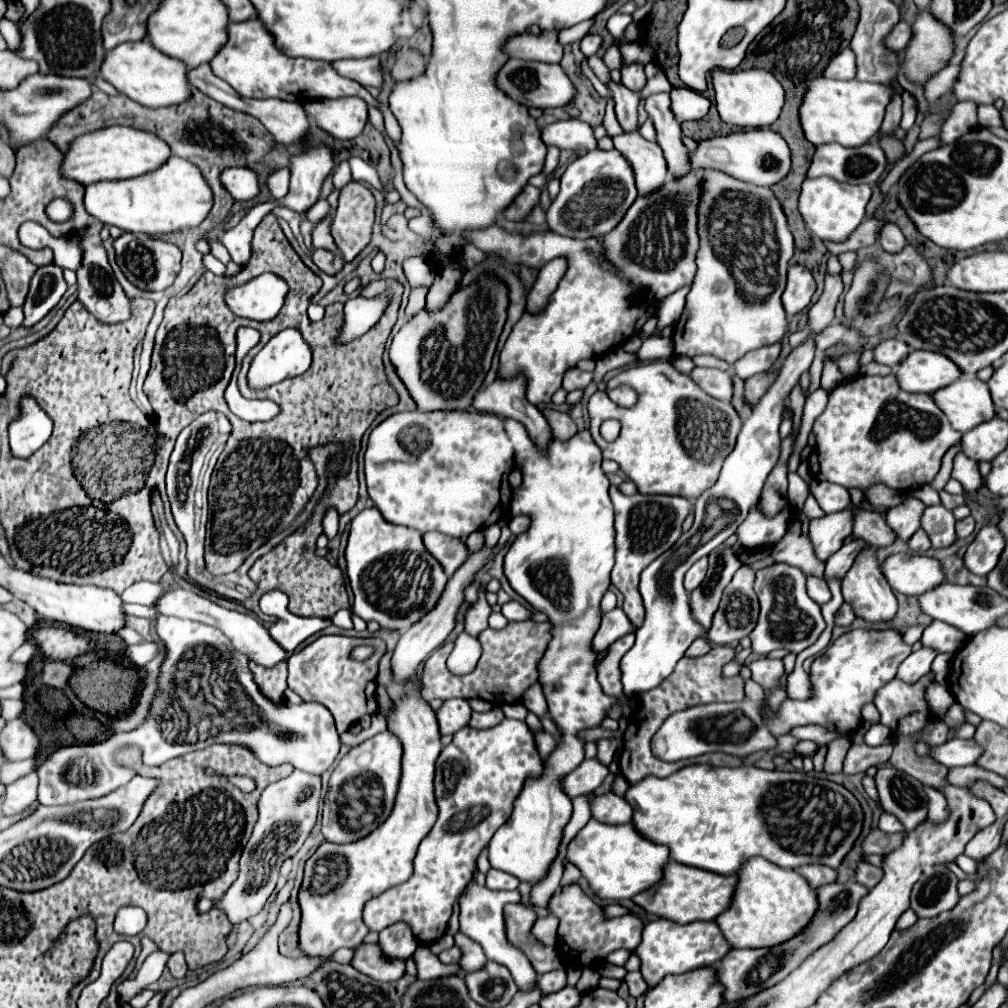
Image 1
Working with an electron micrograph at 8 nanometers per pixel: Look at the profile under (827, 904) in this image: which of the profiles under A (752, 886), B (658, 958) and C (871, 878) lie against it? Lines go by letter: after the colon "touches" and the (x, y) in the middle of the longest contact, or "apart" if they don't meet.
A: touches (788, 940)
B: touches (723, 957)
C: touches (861, 884)

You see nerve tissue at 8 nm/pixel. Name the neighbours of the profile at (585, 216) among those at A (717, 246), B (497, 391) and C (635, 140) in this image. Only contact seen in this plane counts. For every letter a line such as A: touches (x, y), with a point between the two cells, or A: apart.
A: apart
B: apart
C: touches (631, 168)

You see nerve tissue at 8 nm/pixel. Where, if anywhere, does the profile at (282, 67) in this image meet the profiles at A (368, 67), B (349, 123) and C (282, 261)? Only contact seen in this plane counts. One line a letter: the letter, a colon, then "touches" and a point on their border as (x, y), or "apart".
A: touches (347, 77)
B: touches (338, 98)
C: apart

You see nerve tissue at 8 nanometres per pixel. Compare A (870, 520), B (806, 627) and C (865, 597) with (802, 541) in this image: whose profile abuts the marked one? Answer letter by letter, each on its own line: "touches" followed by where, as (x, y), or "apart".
A: apart
B: touches (793, 565)
C: apart

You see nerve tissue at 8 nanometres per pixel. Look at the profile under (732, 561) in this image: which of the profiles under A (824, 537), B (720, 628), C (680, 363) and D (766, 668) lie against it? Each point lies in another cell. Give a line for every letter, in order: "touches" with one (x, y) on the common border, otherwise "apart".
A: apart
B: touches (720, 599)
C: apart
D: apart

